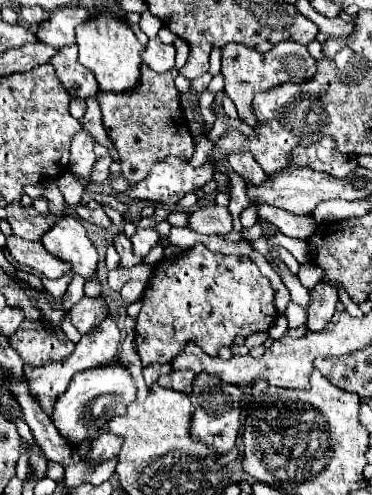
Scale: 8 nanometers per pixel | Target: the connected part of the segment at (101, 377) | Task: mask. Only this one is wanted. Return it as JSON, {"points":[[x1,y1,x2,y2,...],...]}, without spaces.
{"points":[[120,364,84,370,72,378,68,390,56,400,52,422,70,444,80,446,82,442,96,438,96,434,100,434,100,430,110,418,124,414,126,406,134,398,136,398,136,384,130,378,128,370,122,368]]}

